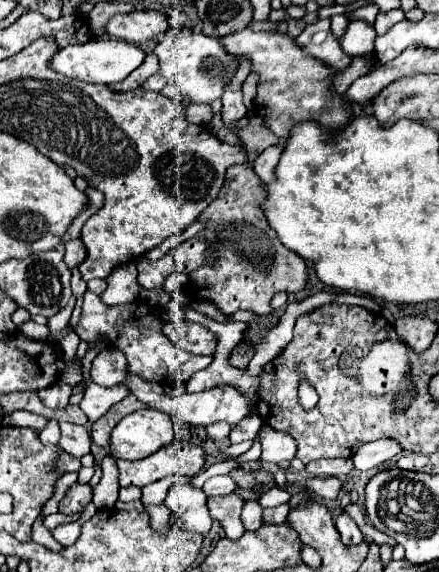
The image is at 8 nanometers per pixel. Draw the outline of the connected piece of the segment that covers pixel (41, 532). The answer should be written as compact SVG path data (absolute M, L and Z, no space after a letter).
M41 514L37 517L32 526L32 541L44 547L48 547L48 549L52 549L52 551L60 551L62 545L50 535L50 531L44 527L43 520L40 516Z

